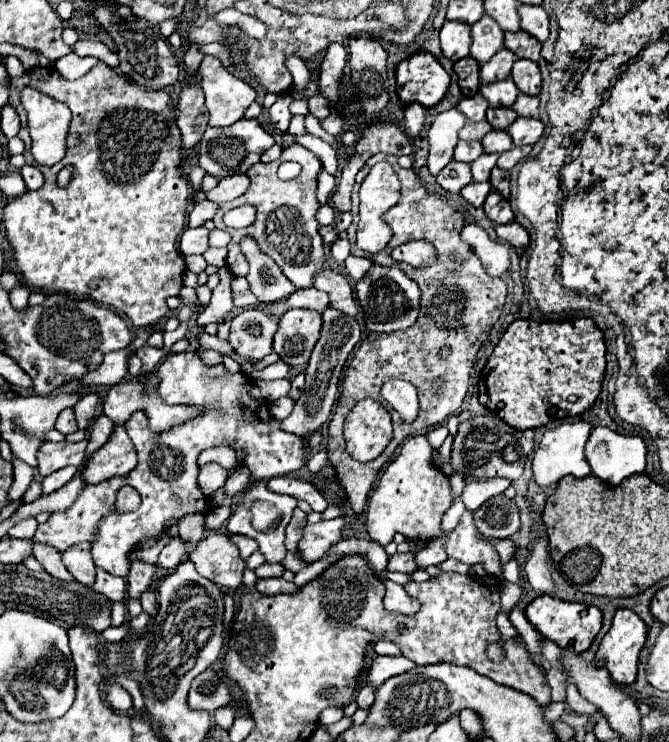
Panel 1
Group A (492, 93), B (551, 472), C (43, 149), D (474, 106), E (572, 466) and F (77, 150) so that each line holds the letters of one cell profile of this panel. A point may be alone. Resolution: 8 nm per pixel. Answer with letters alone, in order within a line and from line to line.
A
B E
C
D
F

